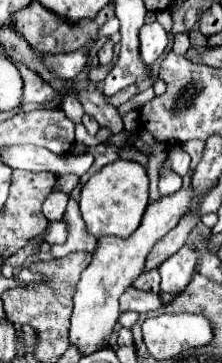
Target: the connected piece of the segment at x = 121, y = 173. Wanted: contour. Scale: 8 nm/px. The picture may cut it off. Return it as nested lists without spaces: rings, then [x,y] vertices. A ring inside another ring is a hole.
[[[126,159],[104,165],[96,175],[92,175],[80,191],[80,215],[86,223],[86,233],[96,239],[114,235],[120,239],[130,237],[146,211],[148,205],[148,175],[142,165]]]

